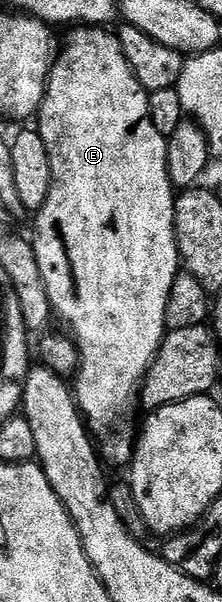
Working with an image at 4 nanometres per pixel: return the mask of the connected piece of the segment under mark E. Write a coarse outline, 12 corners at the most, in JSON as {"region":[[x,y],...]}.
{"region":[[80,27],[38,114],[40,253],[109,466],[181,272],[168,143]]}

